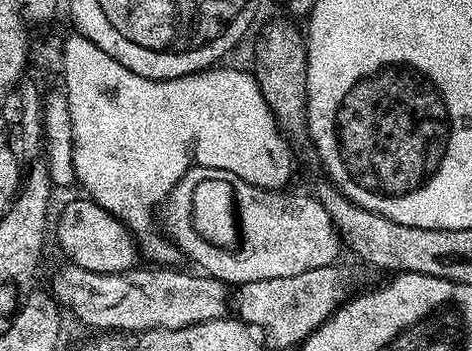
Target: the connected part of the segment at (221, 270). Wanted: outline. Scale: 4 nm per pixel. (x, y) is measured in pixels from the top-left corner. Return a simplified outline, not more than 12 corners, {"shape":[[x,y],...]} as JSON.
{"shape":[[226,187],[234,251],[190,243],[227,285],[339,262],[342,237],[317,198]]}

